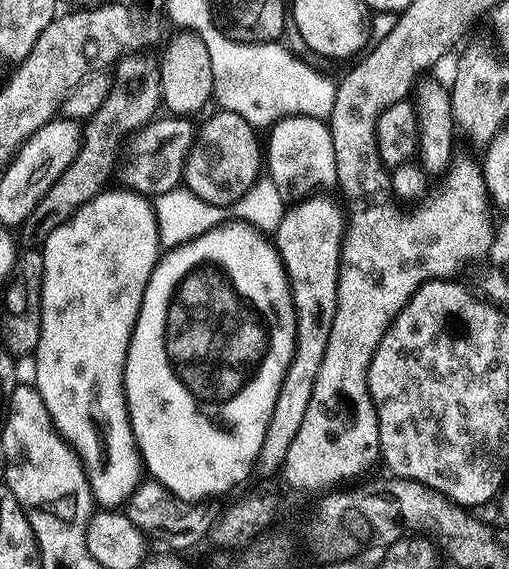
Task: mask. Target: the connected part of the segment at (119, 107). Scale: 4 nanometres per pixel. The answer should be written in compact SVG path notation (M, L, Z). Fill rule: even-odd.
M148 53L127 55L115 64L114 75L119 83L106 97L101 107L83 124L78 163L72 163L66 168L62 173L62 181L58 181L58 185L50 185L46 197L42 197L42 207L33 209L30 217L22 224L25 236L31 237L36 227L46 229L48 225L54 225L56 221L62 221L62 217L66 217L66 213L56 213L56 211L66 211L70 207L74 208L74 205L80 207L80 201L86 201L86 197L93 199L105 190L110 183L108 178L116 167L116 150L119 149L120 142L132 130L135 132L151 123L157 112L161 110L160 64L155 58L151 59L144 54Z

